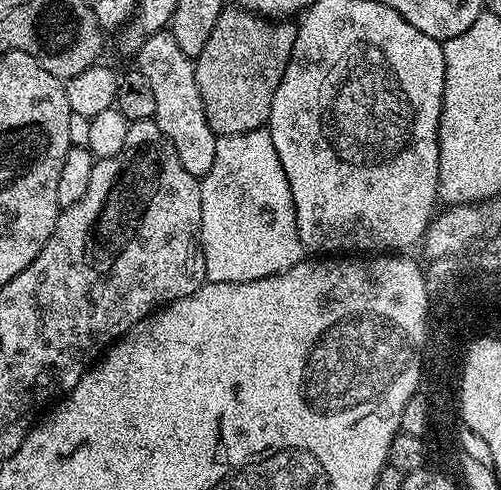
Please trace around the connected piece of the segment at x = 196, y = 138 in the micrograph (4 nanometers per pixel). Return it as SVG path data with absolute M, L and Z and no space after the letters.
M169 29L158 31L138 51L136 69L148 77L156 97L156 113L154 122L160 133L168 137L172 149L176 149L176 157L180 157L180 165L188 169L195 177L209 175L212 161L216 161L216 145L219 136L214 134L212 125L208 125L208 117L204 113L204 101L200 97L200 85L196 85L194 60L180 49L176 37L172 37Z

